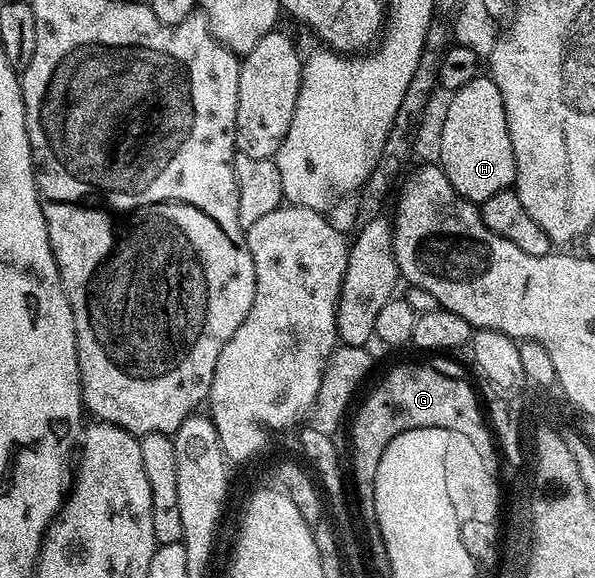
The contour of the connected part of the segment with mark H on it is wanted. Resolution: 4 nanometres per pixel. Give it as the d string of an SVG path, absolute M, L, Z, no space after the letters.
M487 75L473 78L465 83L465 87L454 90L450 97L443 126L439 129L437 161L449 183L453 183L453 191L457 191L457 195L467 201L481 203L515 184L513 143L509 139L505 103L497 83Z

